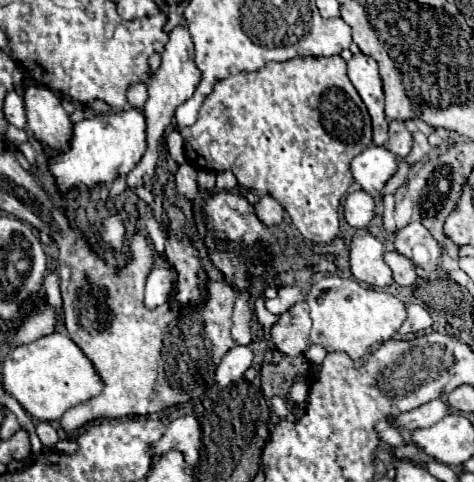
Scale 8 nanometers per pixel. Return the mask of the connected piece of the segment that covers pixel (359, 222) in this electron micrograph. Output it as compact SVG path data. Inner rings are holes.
M354 188L344 202L344 218L354 228L368 228L376 216L376 200L362 188Z

